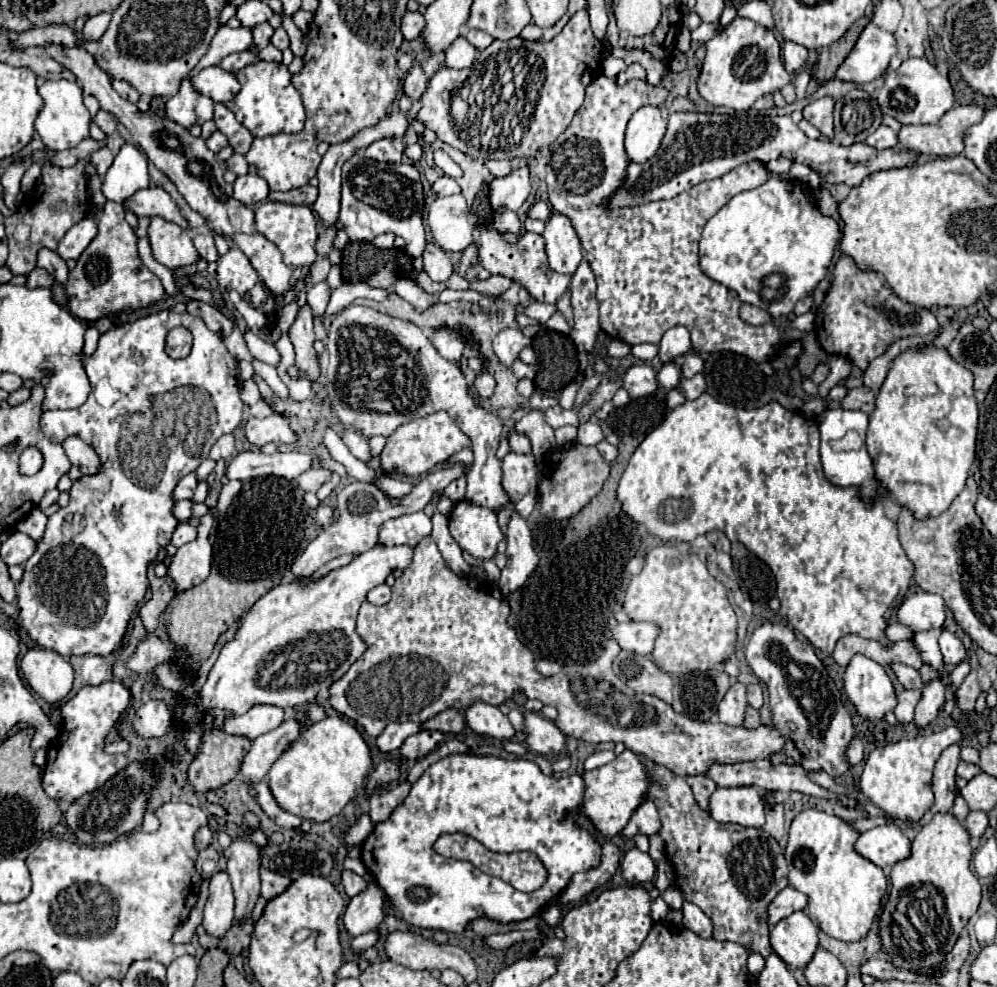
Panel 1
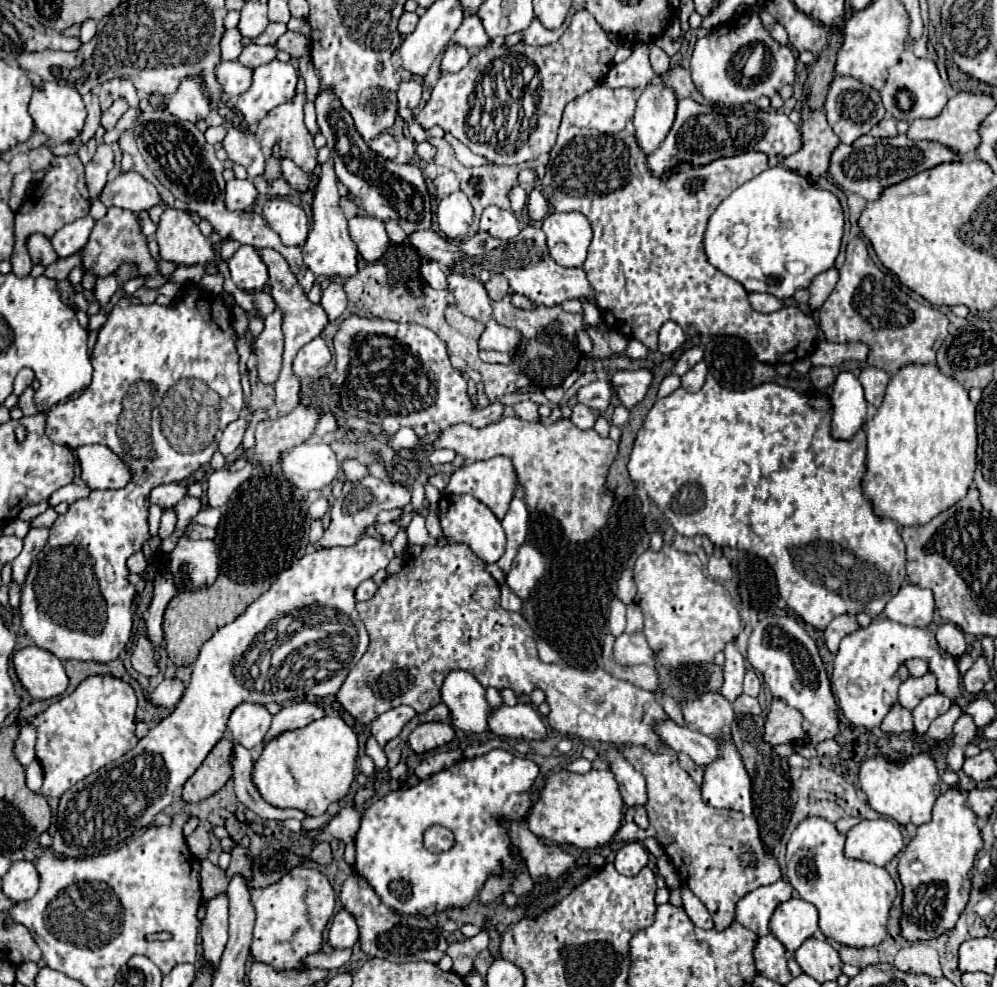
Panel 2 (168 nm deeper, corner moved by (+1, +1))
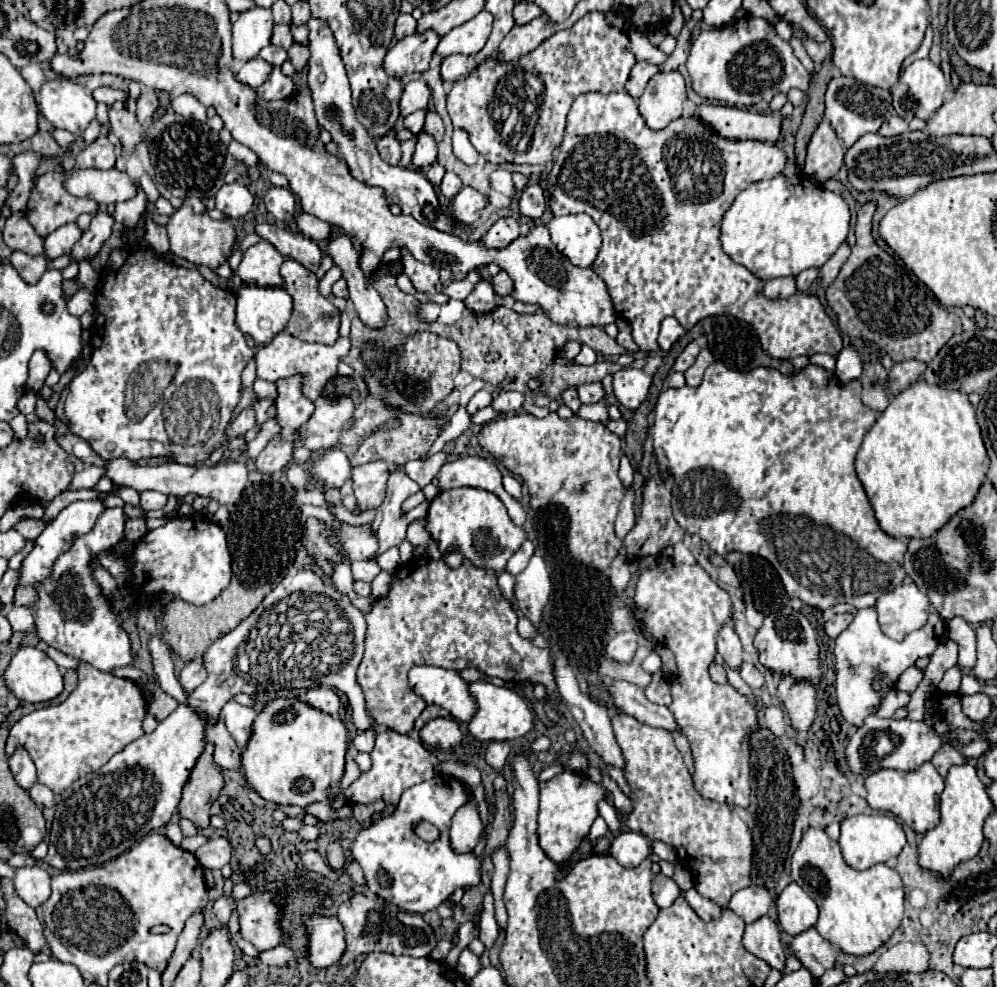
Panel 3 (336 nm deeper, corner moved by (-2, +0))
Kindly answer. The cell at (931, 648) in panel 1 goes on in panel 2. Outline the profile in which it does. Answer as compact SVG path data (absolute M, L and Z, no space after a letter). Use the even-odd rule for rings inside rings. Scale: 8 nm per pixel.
M874 617L868 627L858 627L840 641L840 649L834 657L832 691L834 697L838 699L844 717L850 723L866 729L878 727L882 723L890 707L898 701L898 687L902 683L898 677L898 667L915 656L928 659L930 671L938 677L938 691L942 695L946 695L960 709L968 707L968 699L964 691L960 691L960 673L956 661L938 647L936 629L938 623L934 621L928 627L920 629L920 627L904 627L884 617Z

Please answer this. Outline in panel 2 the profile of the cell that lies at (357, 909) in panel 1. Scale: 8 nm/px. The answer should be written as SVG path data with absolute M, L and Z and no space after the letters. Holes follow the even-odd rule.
M338 911L328 931L328 945L332 949L348 949L358 941L358 925L348 911Z

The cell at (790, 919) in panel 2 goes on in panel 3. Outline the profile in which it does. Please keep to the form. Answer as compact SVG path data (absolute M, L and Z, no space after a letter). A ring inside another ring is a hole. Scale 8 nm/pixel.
M791 882L779 896L777 896L777 916L779 926L791 938L799 936L807 928L813 928L817 922L817 904L809 898L801 886Z

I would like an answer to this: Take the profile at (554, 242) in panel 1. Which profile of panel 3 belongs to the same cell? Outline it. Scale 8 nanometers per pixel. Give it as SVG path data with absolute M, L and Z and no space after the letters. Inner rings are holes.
M567 214L555 216L547 224L551 232L551 240L557 250L569 258L571 264L587 268L593 264L599 246L601 234L599 226L587 214Z

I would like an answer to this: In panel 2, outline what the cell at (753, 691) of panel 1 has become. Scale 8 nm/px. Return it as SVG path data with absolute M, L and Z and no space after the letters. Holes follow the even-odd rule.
M746 671L746 675L744 675L744 693L752 695L752 697L758 697L758 691L760 691L758 675L754 671Z

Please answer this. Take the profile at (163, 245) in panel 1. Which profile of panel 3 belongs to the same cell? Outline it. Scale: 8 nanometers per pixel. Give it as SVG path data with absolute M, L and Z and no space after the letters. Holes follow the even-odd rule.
M185 204L171 214L167 222L167 234L171 242L171 252L179 258L193 262L195 266L205 264L209 268L217 268L229 258L233 244L235 244L235 230L229 222L225 220L215 222L207 214L193 214L191 206L185 206Z

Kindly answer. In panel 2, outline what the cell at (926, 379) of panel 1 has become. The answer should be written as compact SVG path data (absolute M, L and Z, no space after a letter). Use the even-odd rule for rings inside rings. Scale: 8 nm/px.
M928 363L928 365L906 365L906 367L902 367L892 377L892 381L888 383L884 401L882 401L876 417L866 423L866 431L868 431L868 453L866 453L866 475L862 479L862 487L864 487L866 499L870 501L870 505L874 507L874 513L878 517L892 519L900 527L918 527L918 525L924 525L924 523L932 521L938 513L942 513L948 507L956 505L966 495L968 487L972 485L976 463L978 463L976 461L976 447L978 447L978 439L976 439L976 405L970 401L968 391L964 387L960 387L960 383L956 383L956 379L948 379L946 375L940 375L940 371L936 371L934 363Z

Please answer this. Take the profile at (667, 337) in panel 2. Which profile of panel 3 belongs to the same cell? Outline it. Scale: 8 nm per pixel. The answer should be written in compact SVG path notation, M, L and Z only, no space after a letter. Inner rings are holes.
M665 318L661 322L661 332L659 332L659 346L661 346L661 350L667 352L683 334L685 334L685 330L675 318Z

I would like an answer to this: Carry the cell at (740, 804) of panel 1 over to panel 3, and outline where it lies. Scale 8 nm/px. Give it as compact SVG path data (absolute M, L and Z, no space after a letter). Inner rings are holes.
M661 562L655 568L641 570L637 588L635 588L635 618L641 620L653 636L661 644L665 644L677 660L677 670L679 674L671 680L671 712L681 728L681 732L687 736L691 750L693 750L693 760L695 760L695 774L693 774L693 784L697 792L707 798L715 800L719 804L731 804L731 806L749 806L749 742L747 742L747 732L757 726L757 716L755 708L749 704L745 696L735 692L729 684L715 684L707 668L715 660L717 654L717 636L719 628L727 624L727 620L733 616L733 604L731 596L717 586L715 580L699 566L687 566L687 564L675 564L675 562Z

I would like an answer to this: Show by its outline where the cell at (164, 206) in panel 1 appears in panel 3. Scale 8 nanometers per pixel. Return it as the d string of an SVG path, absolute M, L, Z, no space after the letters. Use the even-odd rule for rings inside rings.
M115 168L111 170L69 170L65 188L73 196L91 198L99 206L117 204L123 200L131 200L135 192L139 190L139 182L135 178L129 178L127 172L119 172Z

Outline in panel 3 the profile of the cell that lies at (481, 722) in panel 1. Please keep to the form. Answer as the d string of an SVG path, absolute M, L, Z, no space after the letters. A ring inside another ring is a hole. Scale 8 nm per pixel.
M415 666L409 672L409 686L427 702L443 706L459 722L471 722L477 712L469 682L457 670L437 666Z

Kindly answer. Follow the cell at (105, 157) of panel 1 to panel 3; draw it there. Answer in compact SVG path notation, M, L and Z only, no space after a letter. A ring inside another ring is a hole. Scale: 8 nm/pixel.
M99 136L95 142L85 146L75 156L77 168L95 168L95 170L111 170L115 166L115 148L107 140L107 136Z

